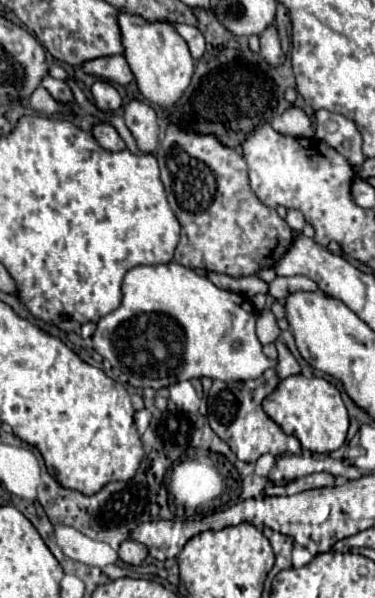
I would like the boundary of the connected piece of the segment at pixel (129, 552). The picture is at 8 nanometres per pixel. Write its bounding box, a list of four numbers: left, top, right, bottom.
[117,539,147,565]

